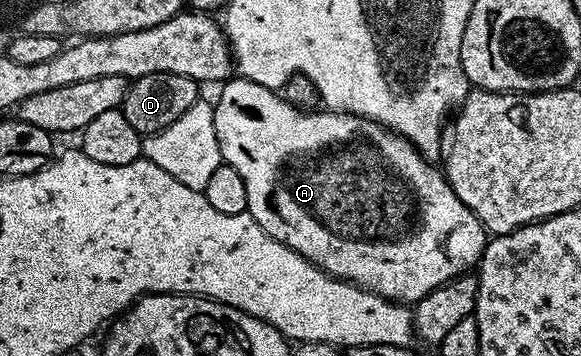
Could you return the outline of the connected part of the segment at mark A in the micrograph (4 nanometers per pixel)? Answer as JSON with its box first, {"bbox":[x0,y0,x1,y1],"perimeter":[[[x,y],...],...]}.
{"bbox":[214,77,489,305],"perimeter":[[[242,77],[228,78],[222,84],[221,90],[223,92],[219,95],[219,103],[214,104],[217,145],[223,154],[223,162],[237,169],[237,173],[241,173],[245,181],[246,214],[252,215],[257,225],[261,225],[261,229],[265,229],[269,237],[301,253],[301,257],[305,257],[310,263],[316,263],[332,279],[354,283],[355,286],[362,287],[364,291],[372,291],[374,295],[380,295],[383,299],[404,305],[418,303],[429,293],[433,293],[433,289],[445,286],[458,275],[468,274],[478,264],[489,238],[482,221],[464,205],[461,197],[457,197],[457,193],[453,193],[453,189],[447,183],[447,176],[442,170],[432,160],[426,159],[407,139],[387,130],[382,123],[374,123],[371,119],[351,115],[347,111],[330,109],[303,111],[287,103],[278,90],[257,85]]]}

